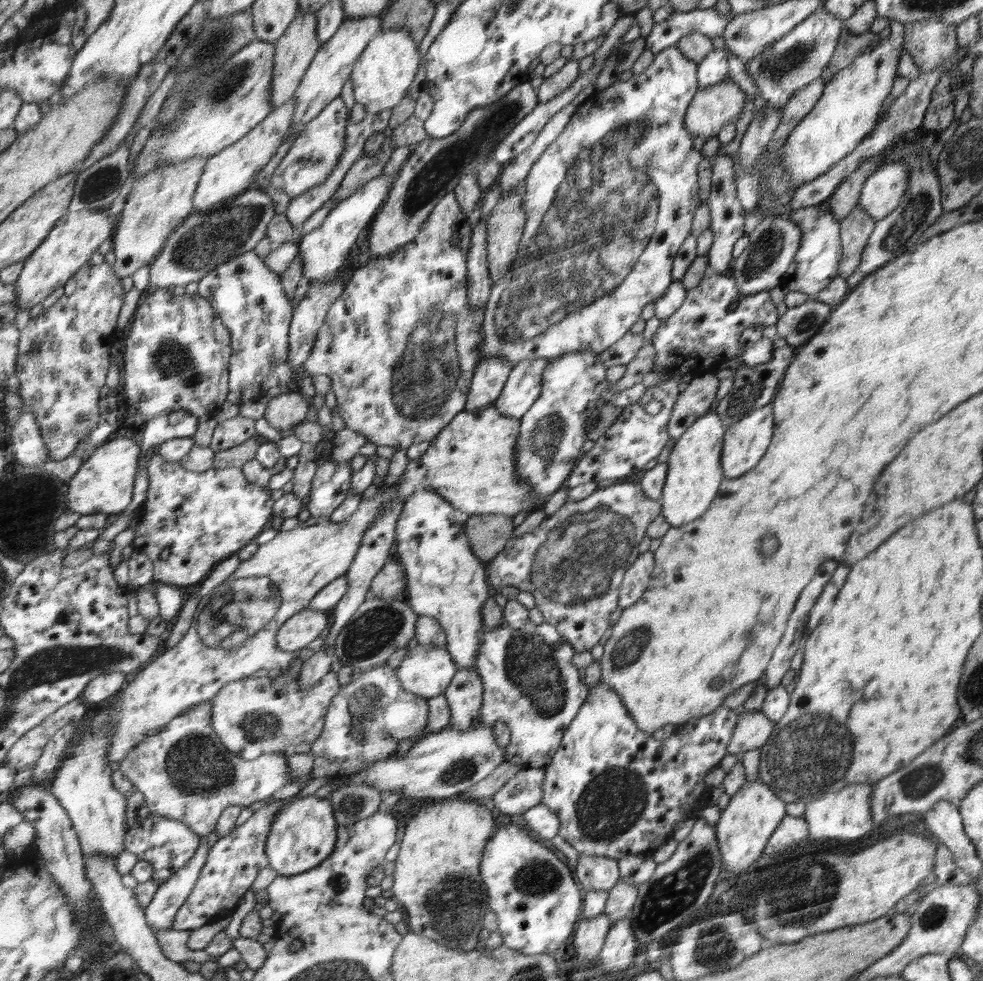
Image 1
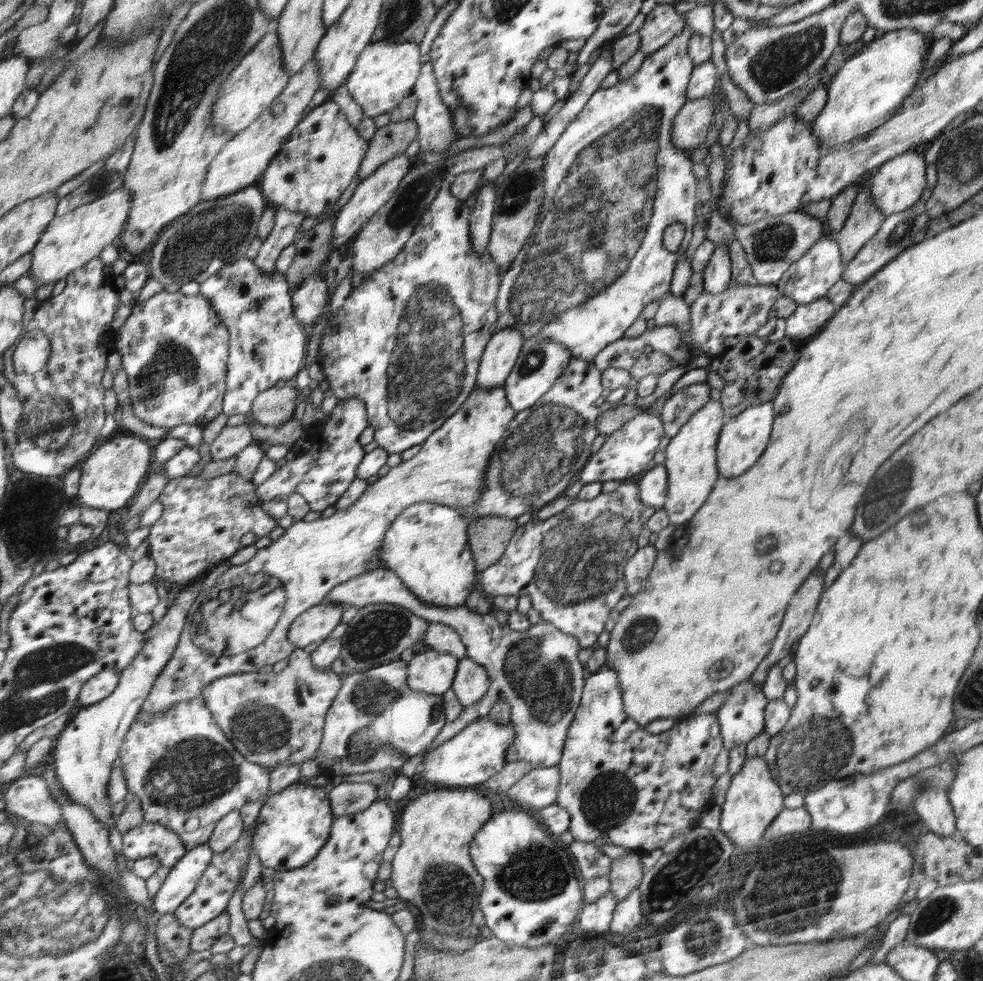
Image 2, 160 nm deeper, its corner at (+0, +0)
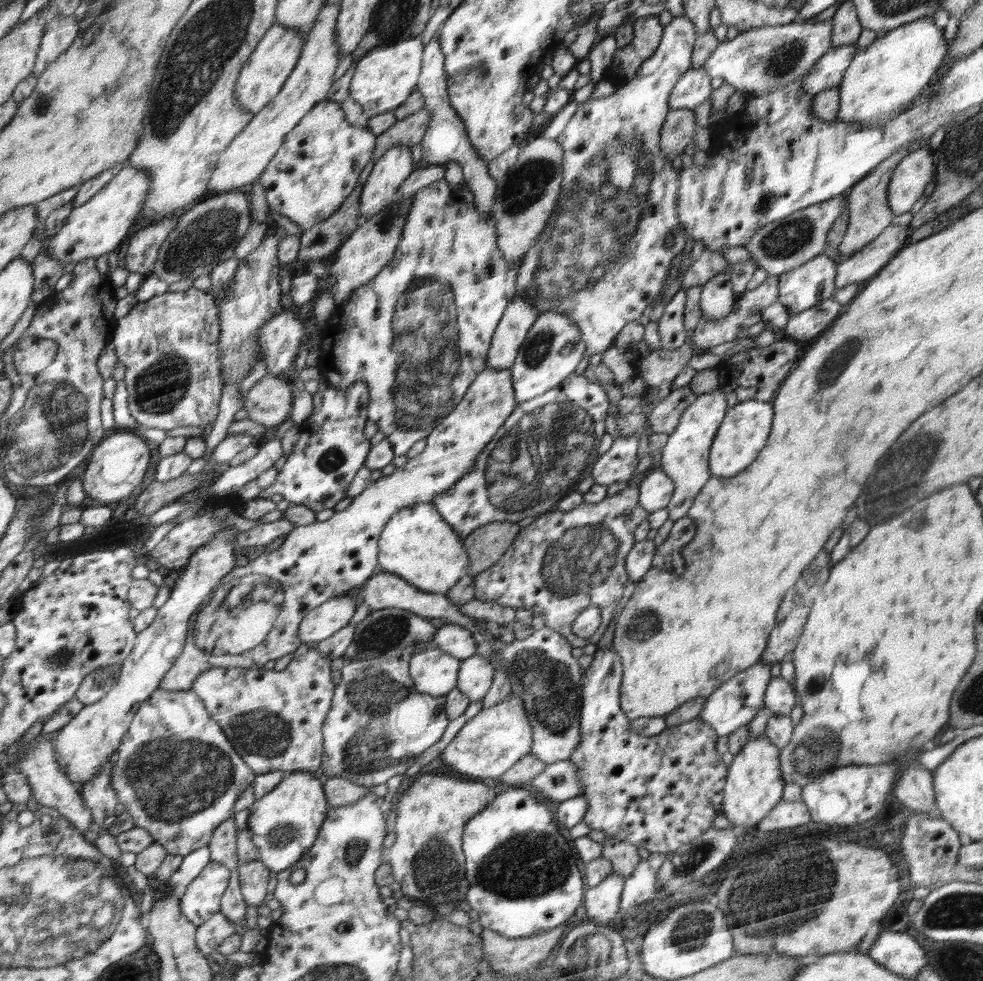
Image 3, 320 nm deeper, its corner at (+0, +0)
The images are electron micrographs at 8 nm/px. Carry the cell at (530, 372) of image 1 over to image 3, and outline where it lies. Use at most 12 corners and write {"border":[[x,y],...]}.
{"border":[[536,317],[509,368],[518,402],[576,373],[588,349],[570,317]]}

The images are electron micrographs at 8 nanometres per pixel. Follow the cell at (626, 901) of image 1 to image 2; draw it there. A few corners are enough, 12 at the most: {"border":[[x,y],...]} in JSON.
{"border":[[641,853],[614,859],[610,891],[617,904],[638,887],[645,870]]}

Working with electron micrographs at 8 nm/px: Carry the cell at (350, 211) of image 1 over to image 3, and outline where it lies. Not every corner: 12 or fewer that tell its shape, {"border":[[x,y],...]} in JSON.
{"border":[[411,147],[375,162],[359,218],[379,211],[414,172]]}

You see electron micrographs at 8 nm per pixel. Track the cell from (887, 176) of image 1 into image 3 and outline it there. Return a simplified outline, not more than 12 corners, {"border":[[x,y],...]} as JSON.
{"border":[[927,145],[911,152],[888,182],[888,204],[908,212],[934,174]]}

